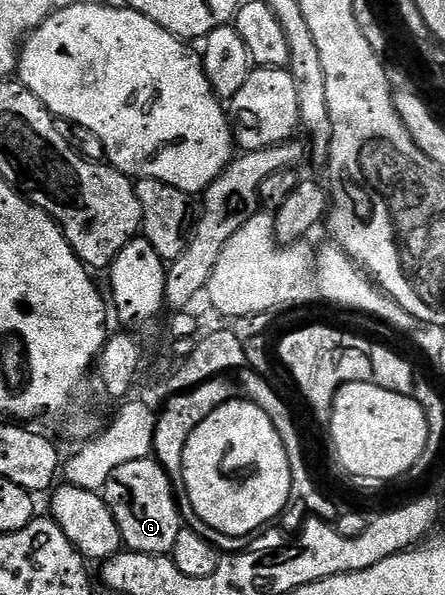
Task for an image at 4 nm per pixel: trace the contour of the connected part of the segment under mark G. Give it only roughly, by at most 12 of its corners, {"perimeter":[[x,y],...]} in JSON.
{"perimeter":[[148,456],[111,471],[103,496],[126,550],[172,554],[183,522]]}

